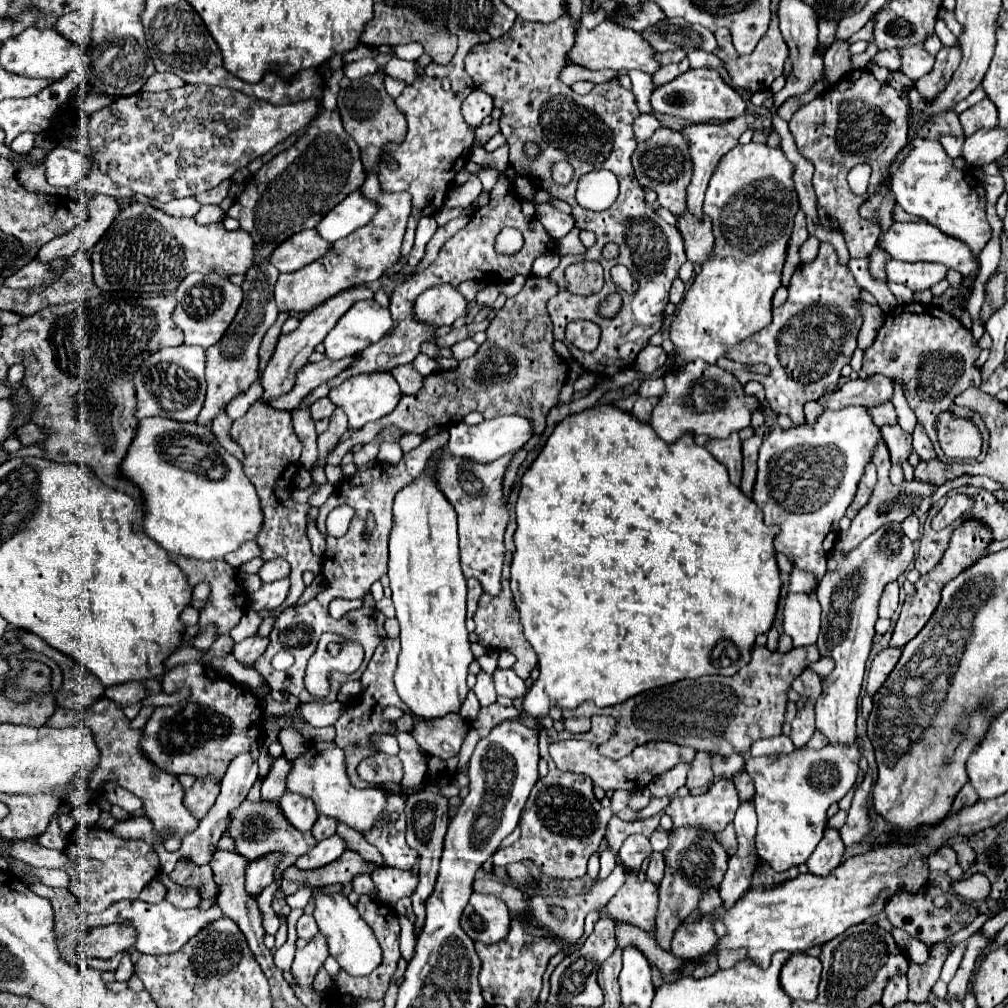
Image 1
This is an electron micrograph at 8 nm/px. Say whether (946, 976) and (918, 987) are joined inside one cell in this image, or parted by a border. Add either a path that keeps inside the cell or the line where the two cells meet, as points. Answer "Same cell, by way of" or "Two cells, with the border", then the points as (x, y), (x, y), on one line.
Two cells, with the border (940, 980), (940, 973), (944, 962), (949, 954), (951, 954), (953, 947), (961, 942), (966, 942)

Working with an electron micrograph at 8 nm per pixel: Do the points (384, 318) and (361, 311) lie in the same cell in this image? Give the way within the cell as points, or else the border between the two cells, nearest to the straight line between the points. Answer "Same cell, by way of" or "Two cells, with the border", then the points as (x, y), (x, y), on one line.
Same cell, by way of (373, 317)

